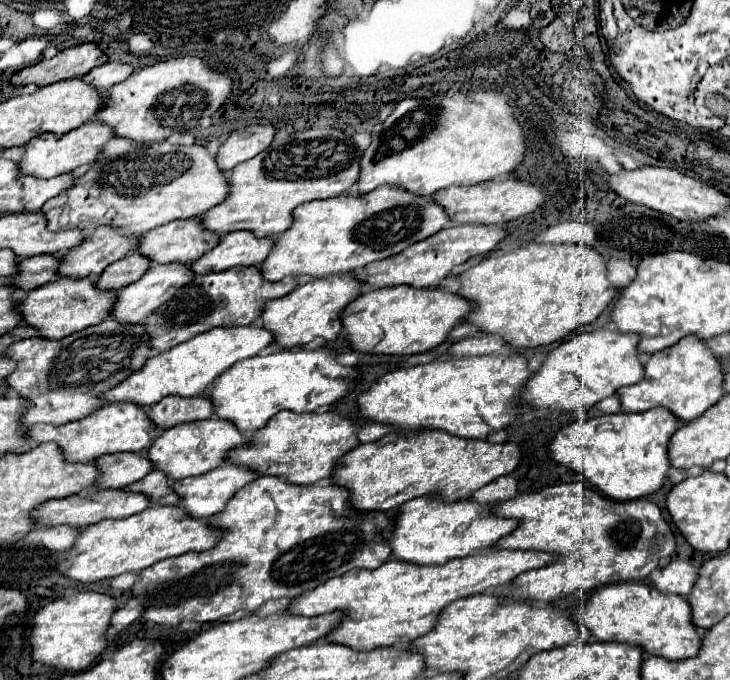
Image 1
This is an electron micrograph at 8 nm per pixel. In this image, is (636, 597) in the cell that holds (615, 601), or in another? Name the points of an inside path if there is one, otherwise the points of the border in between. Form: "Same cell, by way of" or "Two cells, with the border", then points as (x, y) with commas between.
Same cell, by way of (628, 588)

